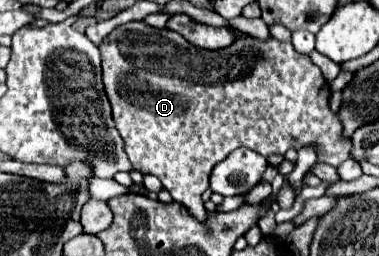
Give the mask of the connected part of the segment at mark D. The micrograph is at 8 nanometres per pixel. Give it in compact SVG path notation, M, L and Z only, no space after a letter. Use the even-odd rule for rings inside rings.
M128 21L118 25L100 43L100 55L104 89L112 103L116 129L126 141L132 167L140 173L156 175L172 199L186 205L200 221L206 217L202 193L208 189L210 171L238 147L248 147L270 157L316 141L320 161L340 167L348 159L352 145L344 141L340 121L336 121L336 113L328 107L330 87L310 55L298 53L292 43L246 37L236 39L228 49L204 51L190 45L176 31L154 29L142 21Z

